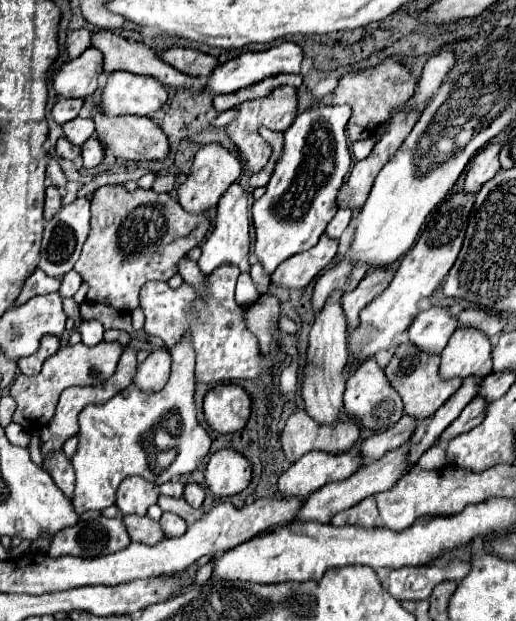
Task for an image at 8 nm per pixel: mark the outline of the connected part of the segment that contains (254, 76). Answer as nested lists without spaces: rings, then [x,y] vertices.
[[[290,41],[280,43],[280,45],[276,45],[268,51],[258,51],[258,53],[248,51],[248,53],[242,53],[240,57],[236,57],[236,59],[230,59],[228,63],[220,65],[218,69],[214,69],[212,75],[208,77],[206,87],[208,87],[208,91],[212,91],[216,95],[218,93],[234,93],[234,91],[240,91],[240,89],[250,87],[254,83],[260,83],[268,77],[276,77],[276,75],[282,75],[282,73],[300,73],[302,59],[304,59],[302,49],[296,43],[290,43]]]

